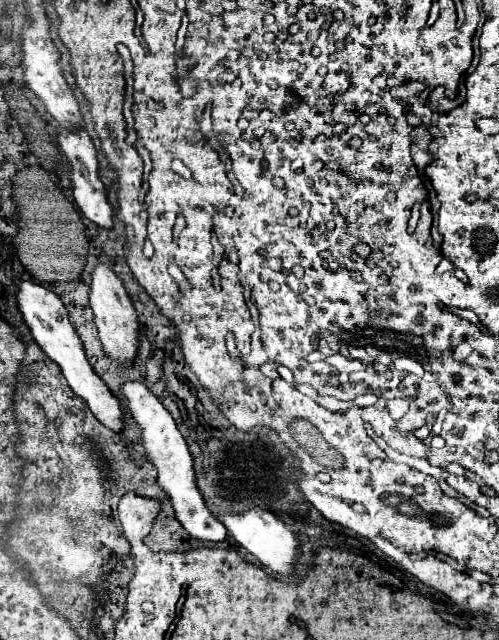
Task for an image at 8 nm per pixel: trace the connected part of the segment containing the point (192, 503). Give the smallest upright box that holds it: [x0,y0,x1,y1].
[121,382,227,542]

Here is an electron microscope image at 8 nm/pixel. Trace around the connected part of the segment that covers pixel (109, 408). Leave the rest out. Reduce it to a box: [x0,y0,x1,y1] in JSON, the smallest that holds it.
[17,282,125,432]

